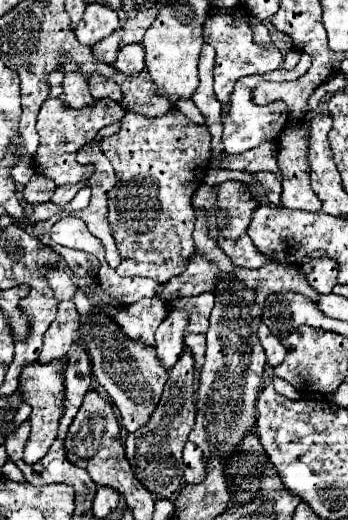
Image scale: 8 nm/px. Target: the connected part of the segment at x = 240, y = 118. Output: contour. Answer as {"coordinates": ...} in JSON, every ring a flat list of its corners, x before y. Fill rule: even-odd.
{"coordinates":[[302,54,300,62,292,70,278,69,263,75,240,78,236,82,236,86,234,86,232,96,230,96,228,112,222,112,222,126,224,126,224,132,222,132,222,152,226,152,226,154,240,154,244,150,260,146,262,142,276,140,280,136,280,132,284,130,286,122,288,122,288,108,281,101,270,102,268,106,256,106,256,102,252,102,252,90,258,86,258,82,261,80,277,82,294,81,296,78,300,78,308,68,310,68,310,56]]}

